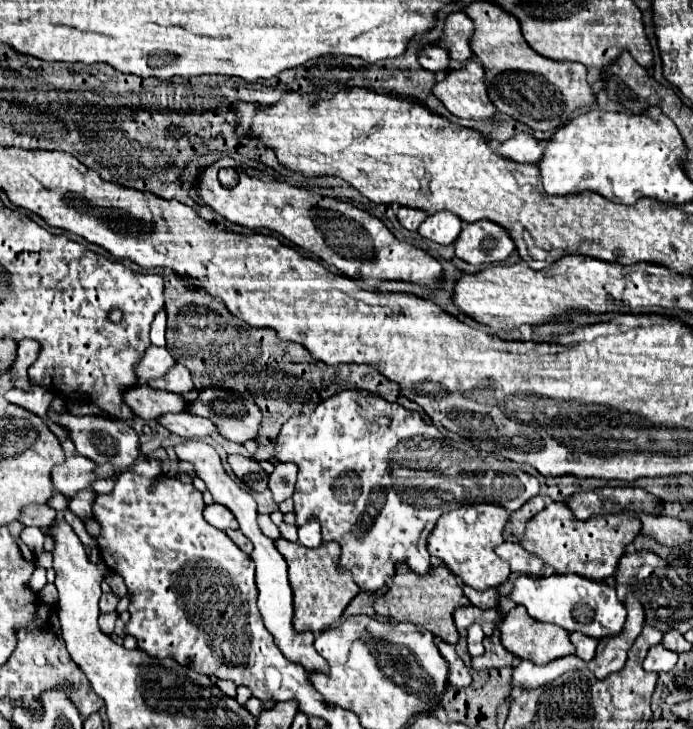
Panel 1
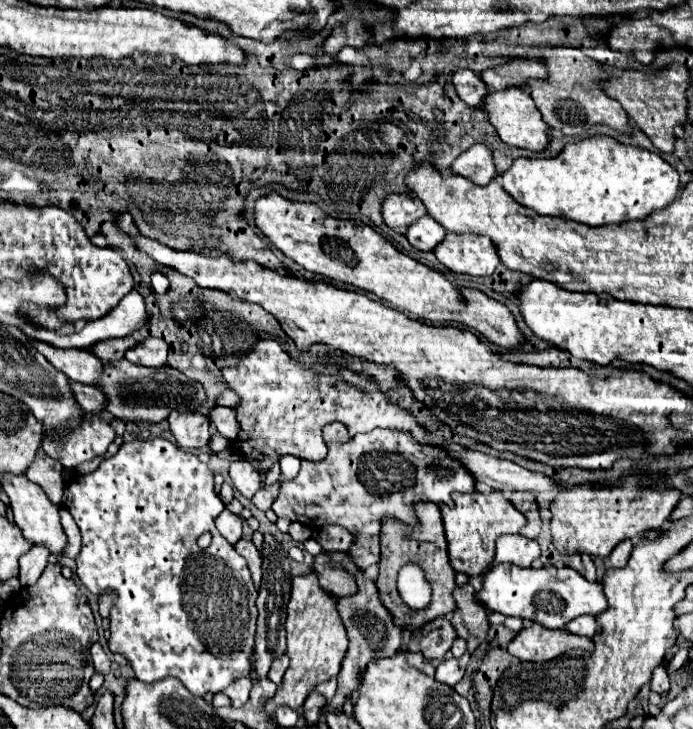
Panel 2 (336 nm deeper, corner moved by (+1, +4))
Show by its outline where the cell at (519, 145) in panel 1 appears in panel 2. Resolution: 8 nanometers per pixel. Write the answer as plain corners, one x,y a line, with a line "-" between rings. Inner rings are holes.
474,143
452,163
452,173
470,179
476,185
488,185
496,177
494,155
484,143

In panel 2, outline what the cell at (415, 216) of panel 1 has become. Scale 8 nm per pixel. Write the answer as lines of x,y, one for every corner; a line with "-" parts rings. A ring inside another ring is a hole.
402,193
402,195
388,195
382,207
384,223
394,231
404,235
408,231
408,225
416,221
416,217
422,217
426,213
424,205
416,201
414,195

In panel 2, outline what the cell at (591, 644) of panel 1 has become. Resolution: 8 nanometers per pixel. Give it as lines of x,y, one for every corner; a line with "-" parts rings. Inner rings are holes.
588,615
576,617
576,621
568,623
564,629
570,631
570,633
574,633
574,635
584,635
584,637
594,637
594,635
601,632
598,629
596,619
594,617
588,617

